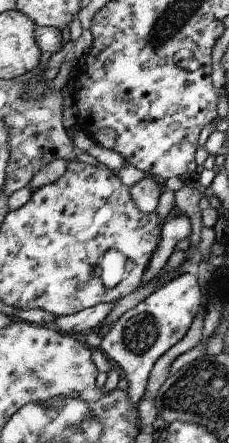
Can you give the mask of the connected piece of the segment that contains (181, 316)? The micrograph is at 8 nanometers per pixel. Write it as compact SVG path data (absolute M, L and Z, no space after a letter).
M190 269L155 289L144 301L125 311L101 339L97 349L118 370L124 371L124 379L128 382L128 397L134 407L138 407L144 396L154 363L188 333L194 317L201 309L202 297L198 276L195 269Z

